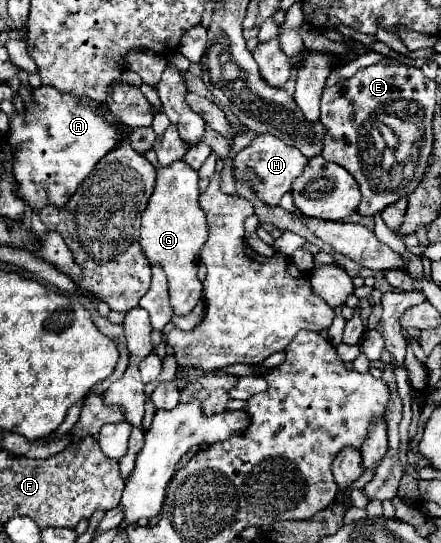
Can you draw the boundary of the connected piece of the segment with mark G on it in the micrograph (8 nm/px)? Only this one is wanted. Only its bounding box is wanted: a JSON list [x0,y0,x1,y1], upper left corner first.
[140,149,208,315]

